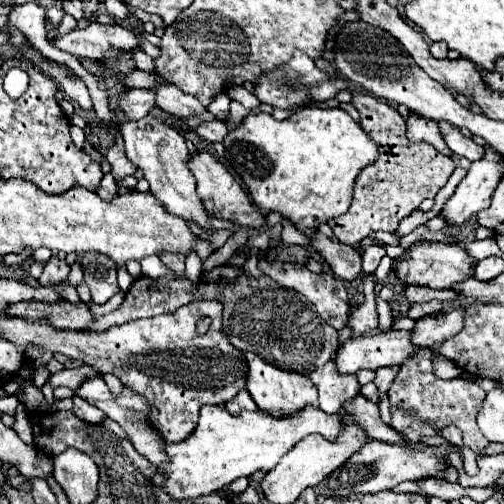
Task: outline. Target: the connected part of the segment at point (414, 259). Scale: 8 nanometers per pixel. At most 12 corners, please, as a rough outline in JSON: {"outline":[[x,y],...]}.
{"outline":[[420,241],[394,271],[434,289],[474,277],[460,245]]}

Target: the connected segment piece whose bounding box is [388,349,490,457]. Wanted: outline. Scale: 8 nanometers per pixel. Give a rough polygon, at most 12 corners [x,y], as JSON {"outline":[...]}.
{"outline":[[436,349],[396,375],[390,425],[408,441],[454,425],[484,455],[478,383],[434,375]]}

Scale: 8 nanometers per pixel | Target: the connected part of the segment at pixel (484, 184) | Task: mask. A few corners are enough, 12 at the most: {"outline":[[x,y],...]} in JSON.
{"outline":[[500,153],[472,163],[440,217],[464,225],[488,209],[498,187]]}

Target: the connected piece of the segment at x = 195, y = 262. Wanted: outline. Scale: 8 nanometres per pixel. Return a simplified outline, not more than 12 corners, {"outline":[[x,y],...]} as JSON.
{"outline":[[196,253],[188,255],[186,271],[188,281],[200,281],[202,261]]}

